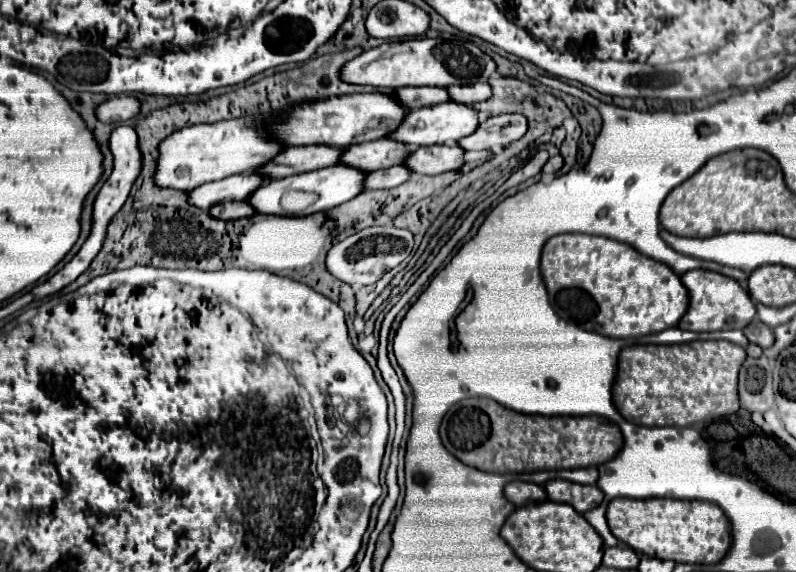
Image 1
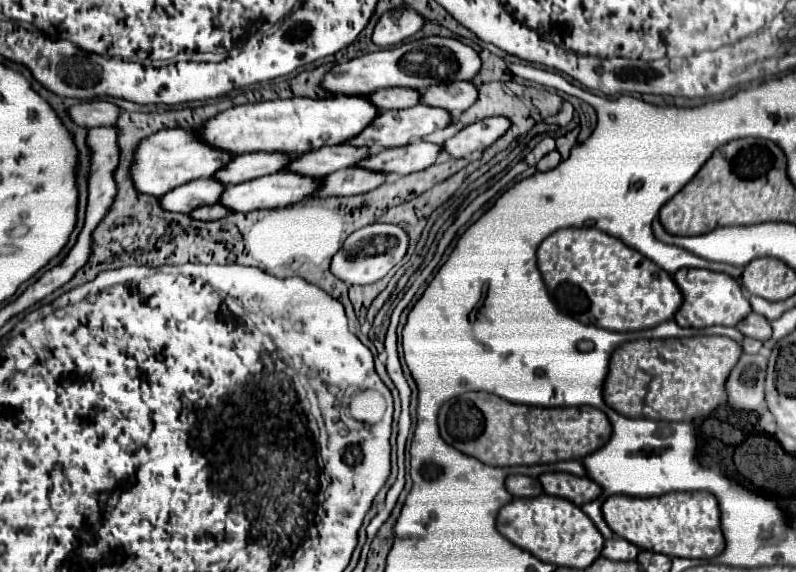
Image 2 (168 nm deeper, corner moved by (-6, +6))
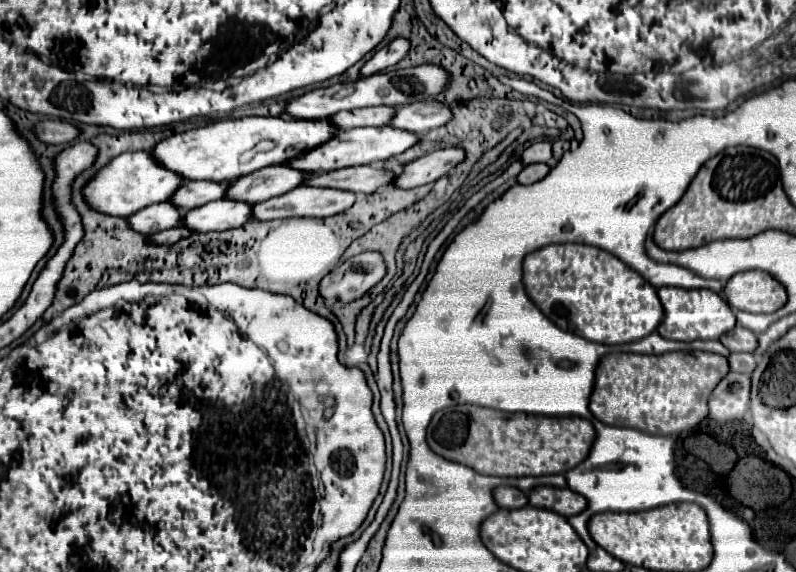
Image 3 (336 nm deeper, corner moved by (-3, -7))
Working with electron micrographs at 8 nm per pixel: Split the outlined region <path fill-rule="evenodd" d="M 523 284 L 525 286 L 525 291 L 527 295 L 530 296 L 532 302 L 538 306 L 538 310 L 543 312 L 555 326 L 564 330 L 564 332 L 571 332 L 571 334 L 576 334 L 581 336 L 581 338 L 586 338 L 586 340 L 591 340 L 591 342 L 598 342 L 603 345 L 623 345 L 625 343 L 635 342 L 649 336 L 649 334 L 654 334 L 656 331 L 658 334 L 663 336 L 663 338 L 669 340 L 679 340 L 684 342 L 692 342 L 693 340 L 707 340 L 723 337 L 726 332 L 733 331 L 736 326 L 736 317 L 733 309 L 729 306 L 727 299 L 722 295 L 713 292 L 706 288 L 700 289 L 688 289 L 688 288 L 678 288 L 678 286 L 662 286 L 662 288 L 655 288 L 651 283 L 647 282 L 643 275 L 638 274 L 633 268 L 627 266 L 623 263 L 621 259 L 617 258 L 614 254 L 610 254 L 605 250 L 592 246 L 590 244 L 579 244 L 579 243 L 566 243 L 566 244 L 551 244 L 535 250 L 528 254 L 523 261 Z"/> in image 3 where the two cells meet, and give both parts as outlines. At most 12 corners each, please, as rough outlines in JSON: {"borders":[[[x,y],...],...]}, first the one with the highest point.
{"borders":[[[590,244],[523,261],[555,326],[603,345],[654,334],[658,288]],[[662,286],[658,334],[692,342],[723,337],[736,317],[706,288]]]}

